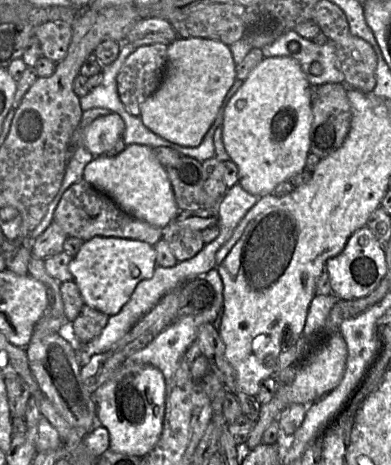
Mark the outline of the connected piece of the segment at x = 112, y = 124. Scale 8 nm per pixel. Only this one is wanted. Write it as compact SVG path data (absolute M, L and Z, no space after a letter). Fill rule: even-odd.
M117 113L100 116L84 129L85 147L94 155L103 155L113 144L123 138L125 123Z

